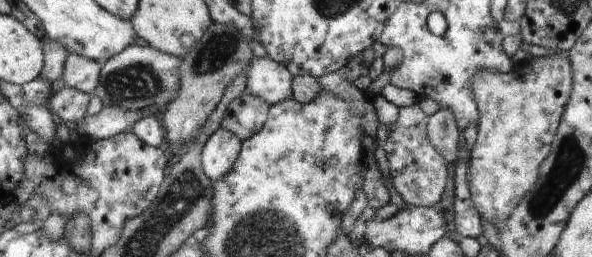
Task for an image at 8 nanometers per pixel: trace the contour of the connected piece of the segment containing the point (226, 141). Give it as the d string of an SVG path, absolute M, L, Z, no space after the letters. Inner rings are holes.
M222 125L205 142L200 161L207 183L221 179L234 167L242 151L242 139Z

